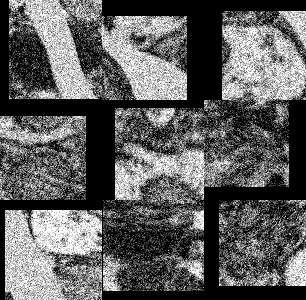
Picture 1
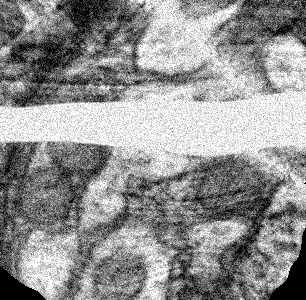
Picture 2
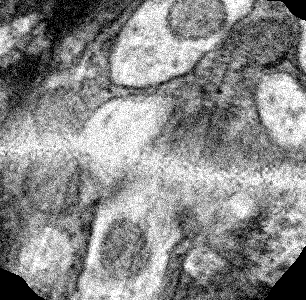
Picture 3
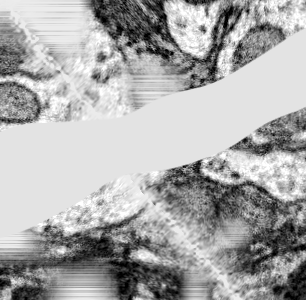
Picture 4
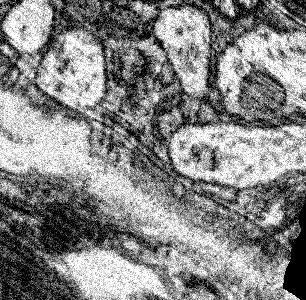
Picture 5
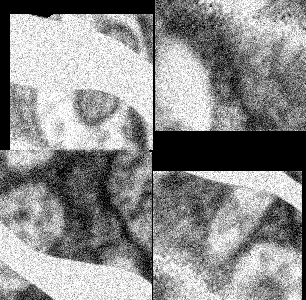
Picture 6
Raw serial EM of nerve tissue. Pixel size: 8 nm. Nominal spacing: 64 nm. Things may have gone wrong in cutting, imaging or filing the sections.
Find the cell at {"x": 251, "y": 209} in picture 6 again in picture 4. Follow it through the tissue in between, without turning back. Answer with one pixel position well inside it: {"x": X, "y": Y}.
{"x": 193, "y": 28}

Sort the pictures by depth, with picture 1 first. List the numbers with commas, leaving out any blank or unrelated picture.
1, 3, 2, 4, 5, 6

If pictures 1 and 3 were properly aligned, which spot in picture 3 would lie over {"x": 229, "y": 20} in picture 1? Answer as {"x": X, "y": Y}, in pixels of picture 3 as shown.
{"x": 214, "y": 48}

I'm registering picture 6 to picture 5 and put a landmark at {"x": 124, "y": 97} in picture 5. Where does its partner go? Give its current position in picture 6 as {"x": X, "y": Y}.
{"x": 165, "y": 202}

